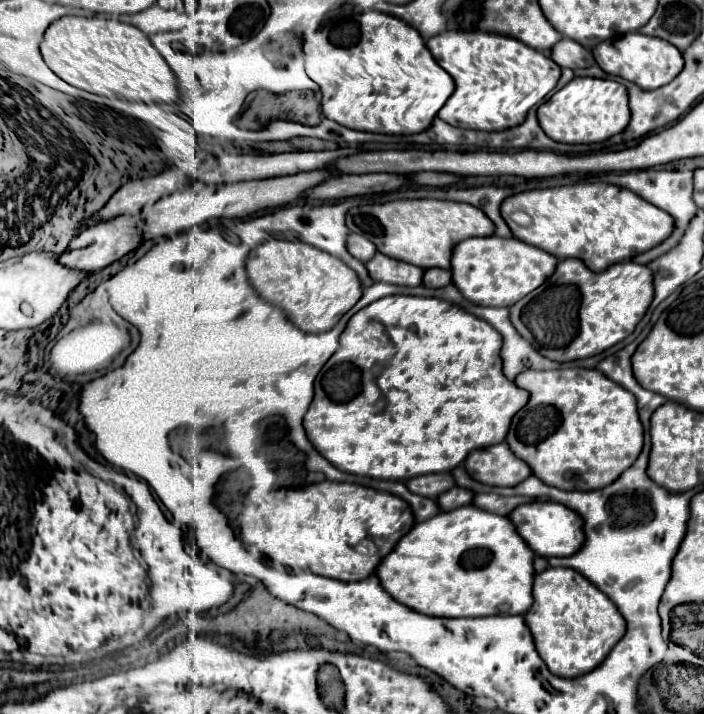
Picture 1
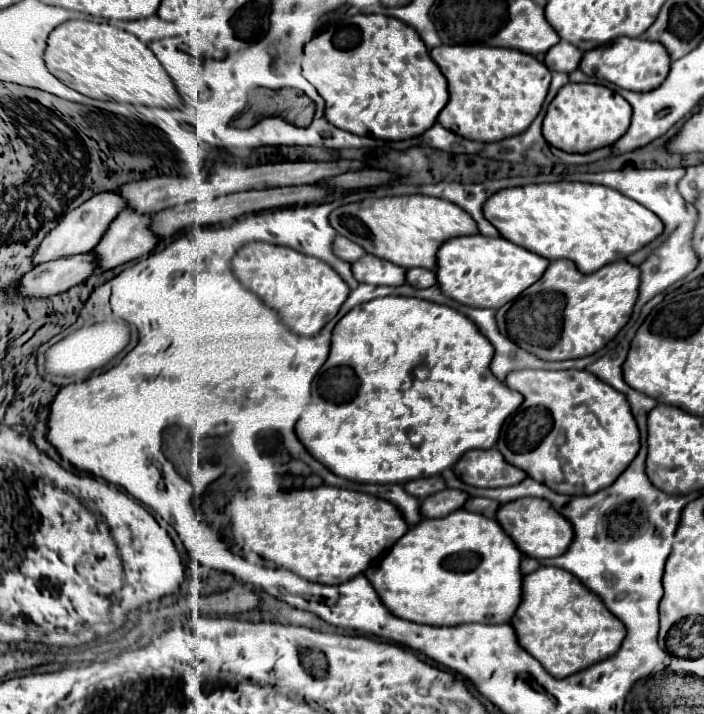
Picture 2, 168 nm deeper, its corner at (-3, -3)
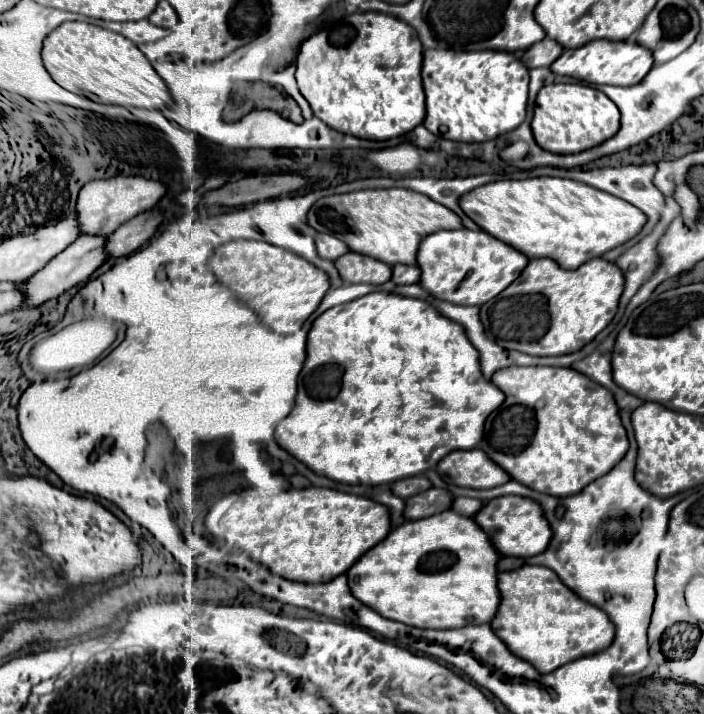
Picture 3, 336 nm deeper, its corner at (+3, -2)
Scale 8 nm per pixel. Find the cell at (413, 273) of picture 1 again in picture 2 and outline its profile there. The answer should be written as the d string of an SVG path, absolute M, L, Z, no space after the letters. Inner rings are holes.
M367 254L365 258L351 264L357 282L373 284L373 286L403 286L405 284L405 268L395 266L387 260Z

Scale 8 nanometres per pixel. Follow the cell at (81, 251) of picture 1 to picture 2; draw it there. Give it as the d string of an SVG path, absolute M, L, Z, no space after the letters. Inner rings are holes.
M95 252L63 256L51 262L35 266L29 274L21 278L21 292L25 296L53 296L85 282L99 268L99 258Z

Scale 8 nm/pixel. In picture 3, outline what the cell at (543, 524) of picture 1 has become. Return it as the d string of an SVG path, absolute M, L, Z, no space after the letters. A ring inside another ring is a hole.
M505 495L487 501L473 517L473 521L489 535L495 551L501 557L533 557L547 549L547 541L551 541L551 529L539 505L527 497Z

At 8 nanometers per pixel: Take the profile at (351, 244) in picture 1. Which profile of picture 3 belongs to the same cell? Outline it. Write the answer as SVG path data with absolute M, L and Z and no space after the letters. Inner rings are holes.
M317 233L315 243L317 243L319 255L321 255L323 259L329 259L329 261L335 261L337 257L341 257L341 255L345 255L345 253L349 251L347 245L343 245L343 241L335 239L335 237L329 235L329 233Z

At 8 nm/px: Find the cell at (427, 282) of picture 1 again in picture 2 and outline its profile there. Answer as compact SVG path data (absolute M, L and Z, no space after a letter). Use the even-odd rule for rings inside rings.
M411 268L407 272L407 284L411 284L413 288L431 288L437 284L437 274L425 268Z

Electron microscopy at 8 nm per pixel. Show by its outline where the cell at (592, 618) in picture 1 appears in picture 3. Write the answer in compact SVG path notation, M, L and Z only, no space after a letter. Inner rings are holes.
M523 565L515 571L499 573L499 609L491 621L493 633L513 655L531 663L541 675L595 651L603 651L615 637L615 627L607 613L577 597L565 587L555 571L537 565Z

